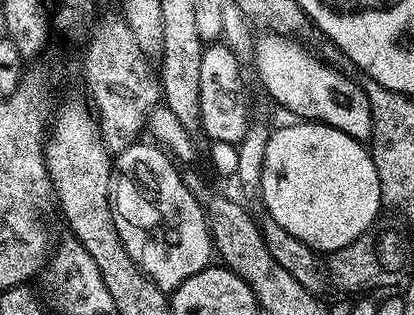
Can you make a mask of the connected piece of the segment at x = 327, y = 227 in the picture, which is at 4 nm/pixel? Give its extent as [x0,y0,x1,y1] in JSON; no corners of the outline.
[261,121,383,253]

